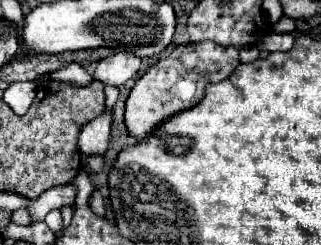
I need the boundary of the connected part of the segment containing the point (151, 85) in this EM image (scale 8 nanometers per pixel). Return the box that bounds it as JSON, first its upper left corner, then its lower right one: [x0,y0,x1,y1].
[125,40,239,140]

